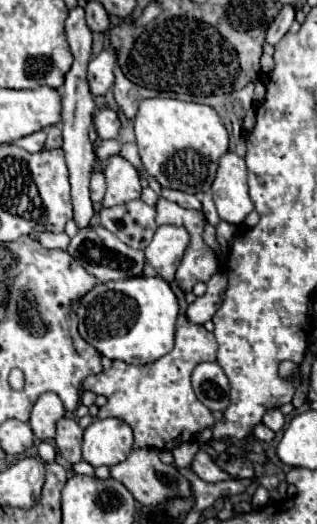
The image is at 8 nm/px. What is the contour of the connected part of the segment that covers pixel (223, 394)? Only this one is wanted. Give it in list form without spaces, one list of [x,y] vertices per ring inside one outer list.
[[[199,363],[193,369],[191,385],[207,409],[223,411],[229,405],[229,381],[217,363]]]

